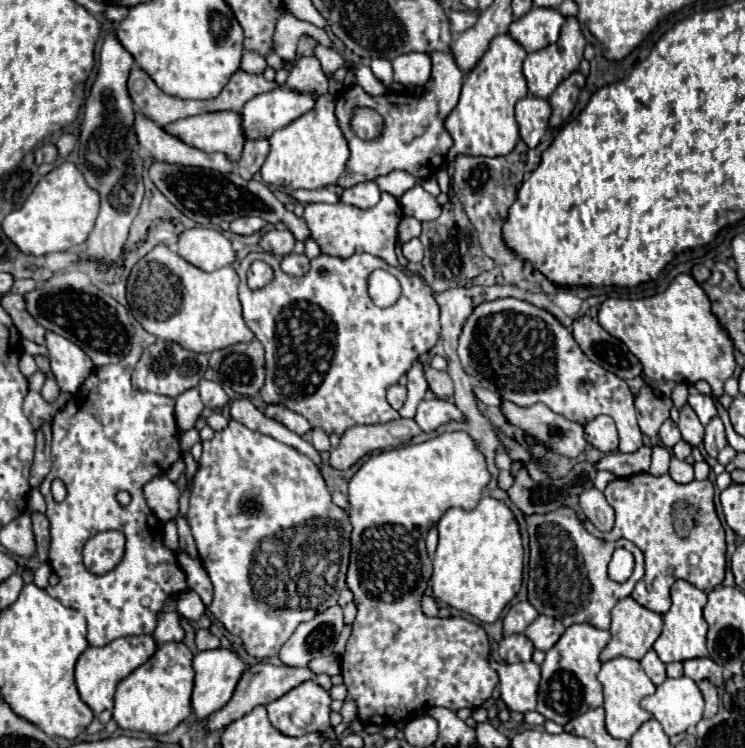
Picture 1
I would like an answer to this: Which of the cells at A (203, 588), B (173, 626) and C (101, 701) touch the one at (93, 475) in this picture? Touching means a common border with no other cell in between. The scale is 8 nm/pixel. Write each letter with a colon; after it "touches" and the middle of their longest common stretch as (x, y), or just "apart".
A: touches (183, 571)
B: touches (156, 621)
C: touches (119, 638)

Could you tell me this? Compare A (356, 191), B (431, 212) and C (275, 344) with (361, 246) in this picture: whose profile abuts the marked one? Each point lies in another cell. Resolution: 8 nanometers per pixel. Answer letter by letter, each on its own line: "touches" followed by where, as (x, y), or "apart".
A: touches (359, 206)
B: touches (400, 206)
C: touches (359, 253)

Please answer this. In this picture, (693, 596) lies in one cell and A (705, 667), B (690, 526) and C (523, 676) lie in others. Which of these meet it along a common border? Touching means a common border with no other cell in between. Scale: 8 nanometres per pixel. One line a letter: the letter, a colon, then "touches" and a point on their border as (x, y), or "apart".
A: touches (695, 657)
B: touches (685, 580)
C: apart

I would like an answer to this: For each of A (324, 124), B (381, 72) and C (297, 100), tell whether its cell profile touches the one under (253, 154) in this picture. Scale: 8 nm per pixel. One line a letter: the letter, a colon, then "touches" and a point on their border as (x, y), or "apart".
A: touches (267, 154)
B: apart
C: touches (257, 137)

